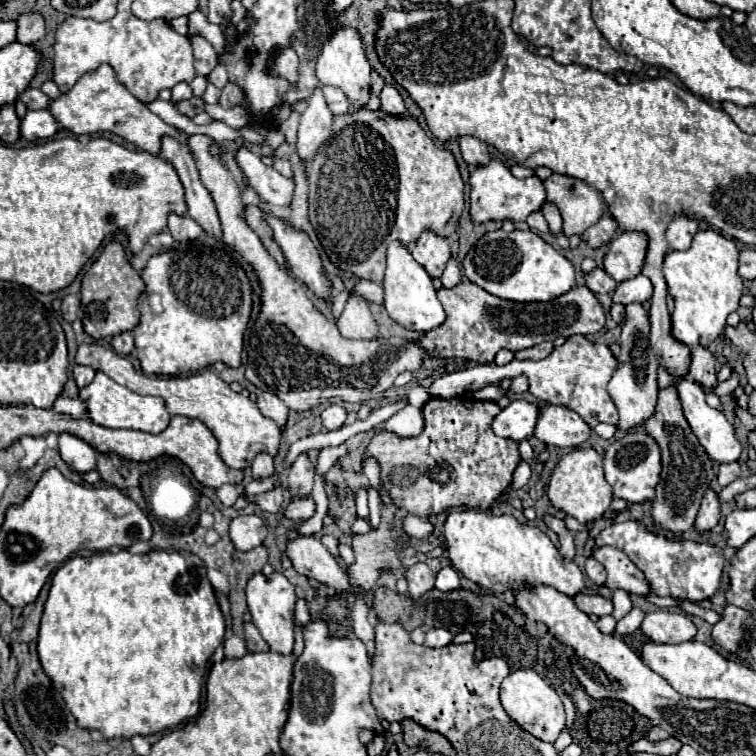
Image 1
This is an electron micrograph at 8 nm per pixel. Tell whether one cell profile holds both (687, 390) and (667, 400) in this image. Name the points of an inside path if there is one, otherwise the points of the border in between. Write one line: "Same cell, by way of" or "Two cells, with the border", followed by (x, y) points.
Two cells, with the border (675, 386), (684, 417), (701, 445)

